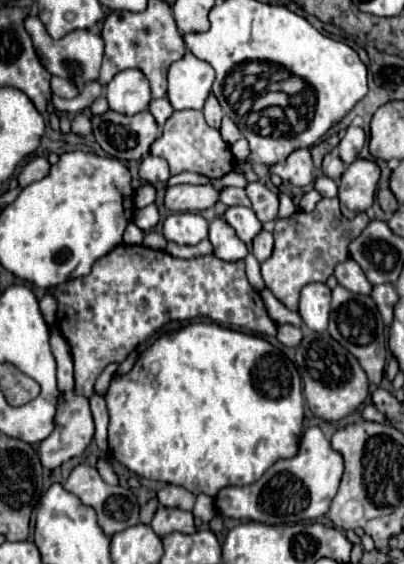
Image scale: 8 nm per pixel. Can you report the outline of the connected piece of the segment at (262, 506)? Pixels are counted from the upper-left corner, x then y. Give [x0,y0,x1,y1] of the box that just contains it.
[216,426,344,524]

